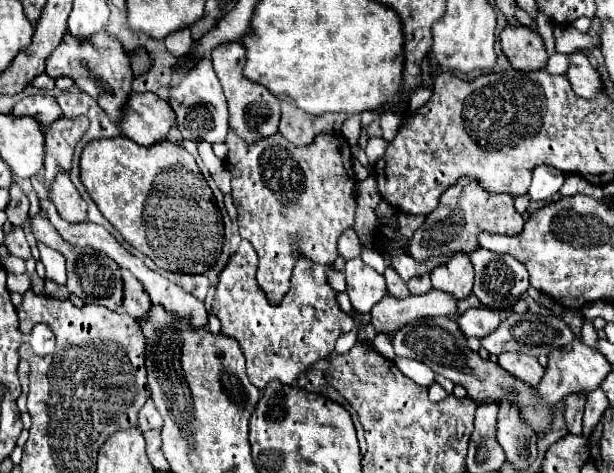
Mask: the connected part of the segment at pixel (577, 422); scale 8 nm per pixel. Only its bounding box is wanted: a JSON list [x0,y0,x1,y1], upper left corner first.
[564,393,586,435]

